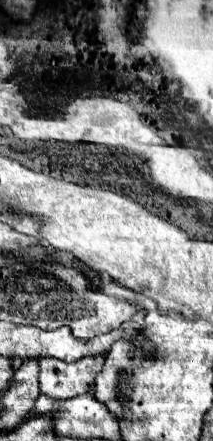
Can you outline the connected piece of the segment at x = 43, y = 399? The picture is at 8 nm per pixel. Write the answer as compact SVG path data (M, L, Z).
M38 395L36 403L34 403L34 413L48 413L48 411L53 411L56 407L56 401L46 397L46 395Z

